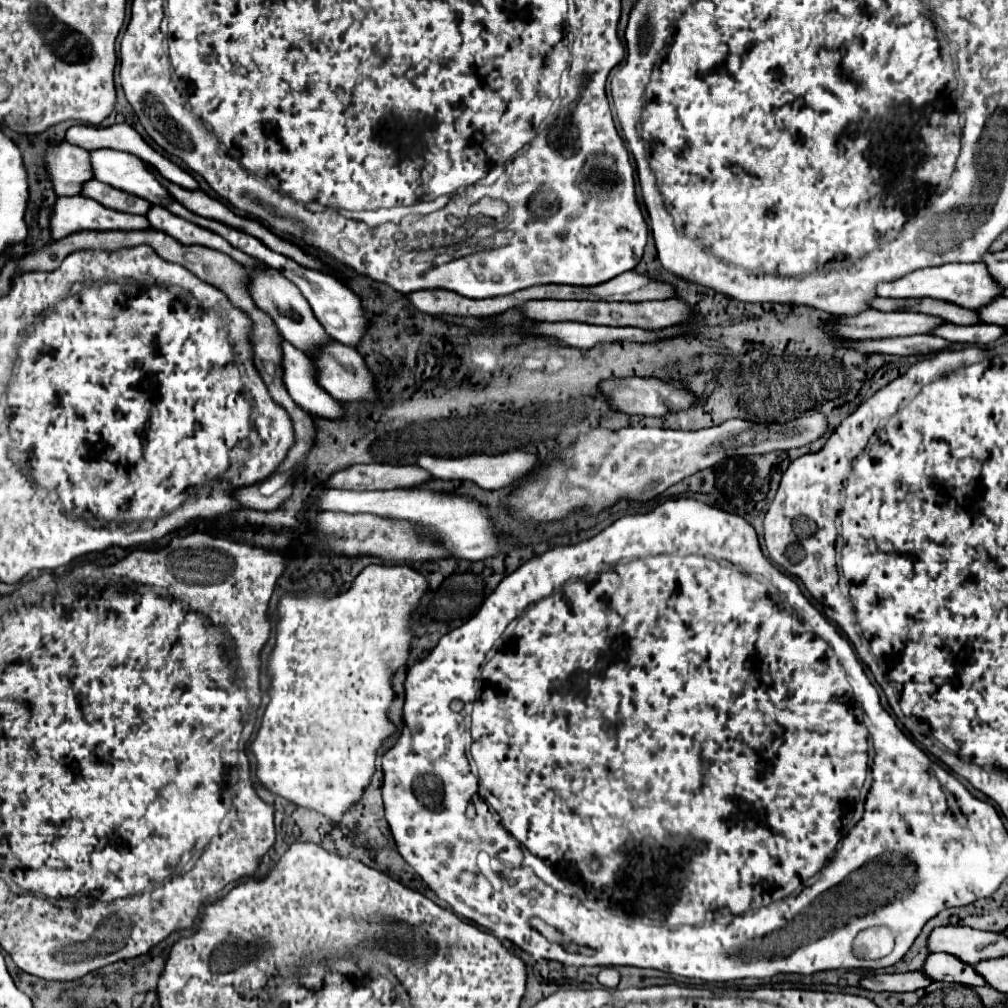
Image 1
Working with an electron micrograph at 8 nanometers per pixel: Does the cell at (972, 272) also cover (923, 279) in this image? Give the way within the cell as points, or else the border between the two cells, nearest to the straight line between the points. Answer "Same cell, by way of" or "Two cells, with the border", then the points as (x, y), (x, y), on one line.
Same cell, by way of (948, 272)

